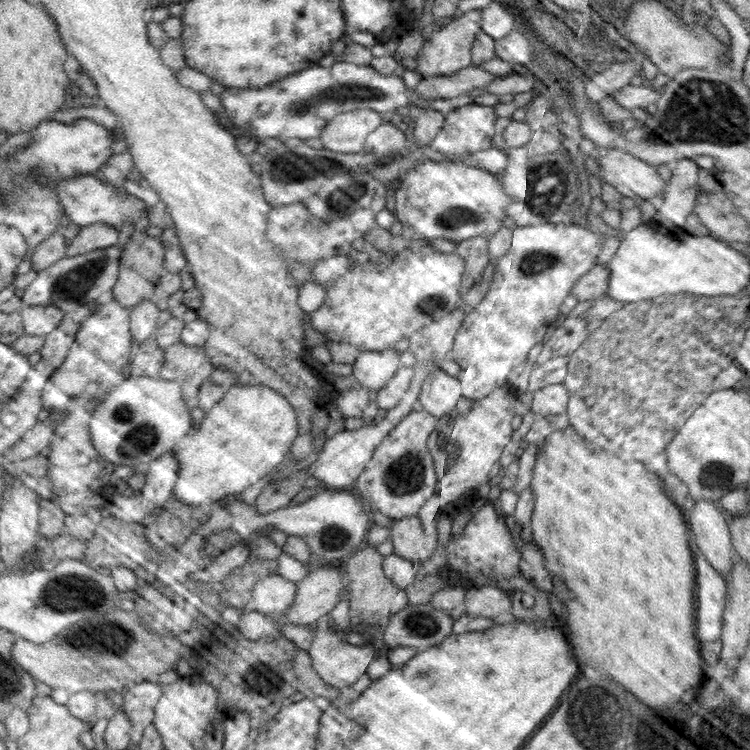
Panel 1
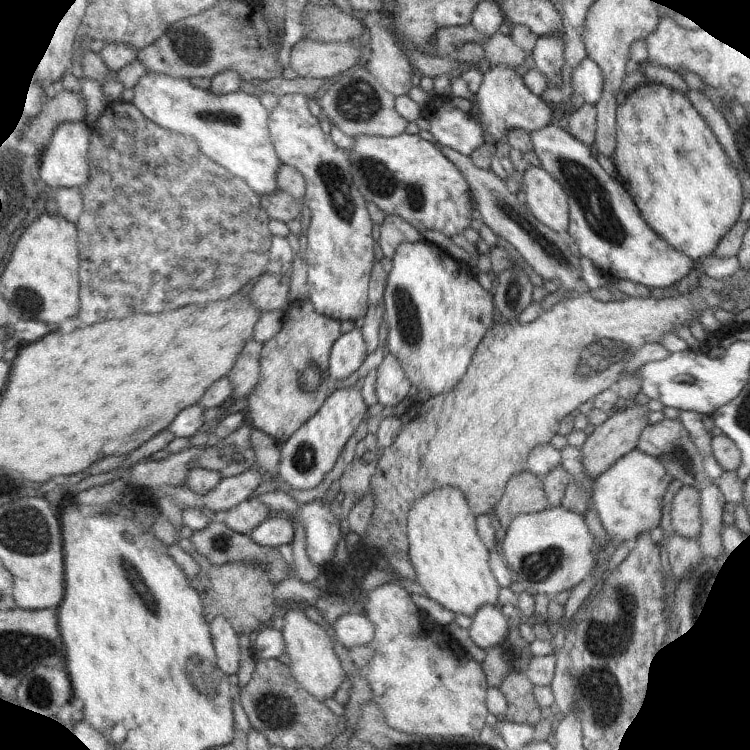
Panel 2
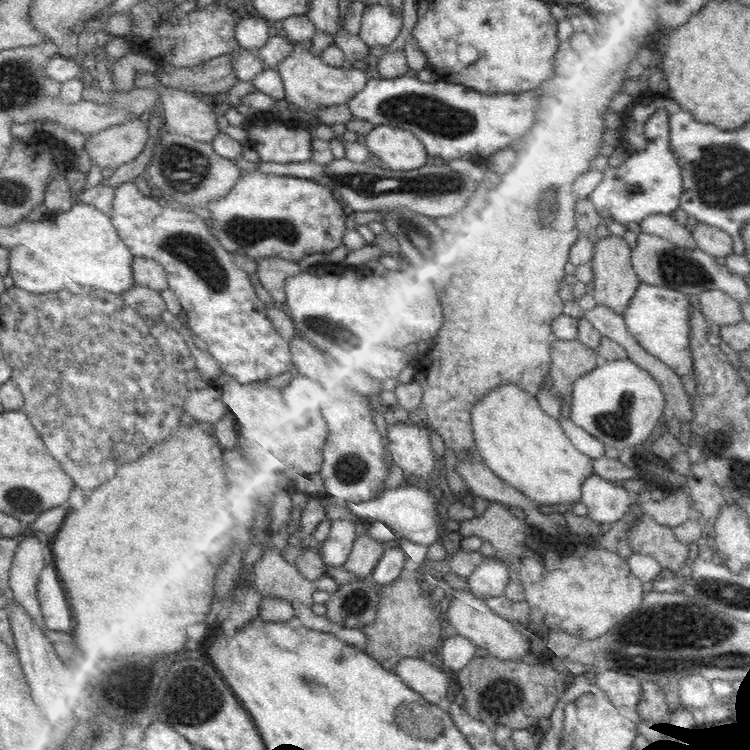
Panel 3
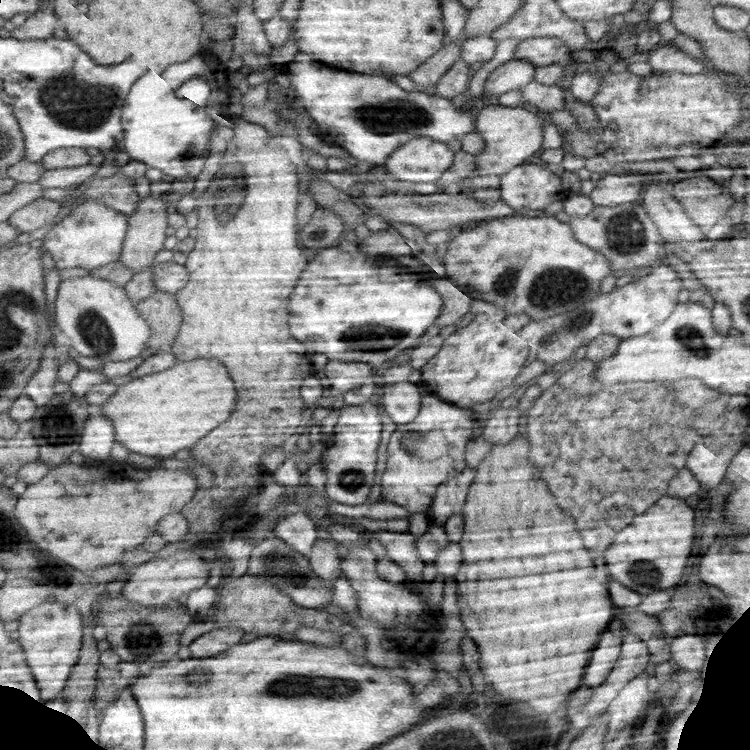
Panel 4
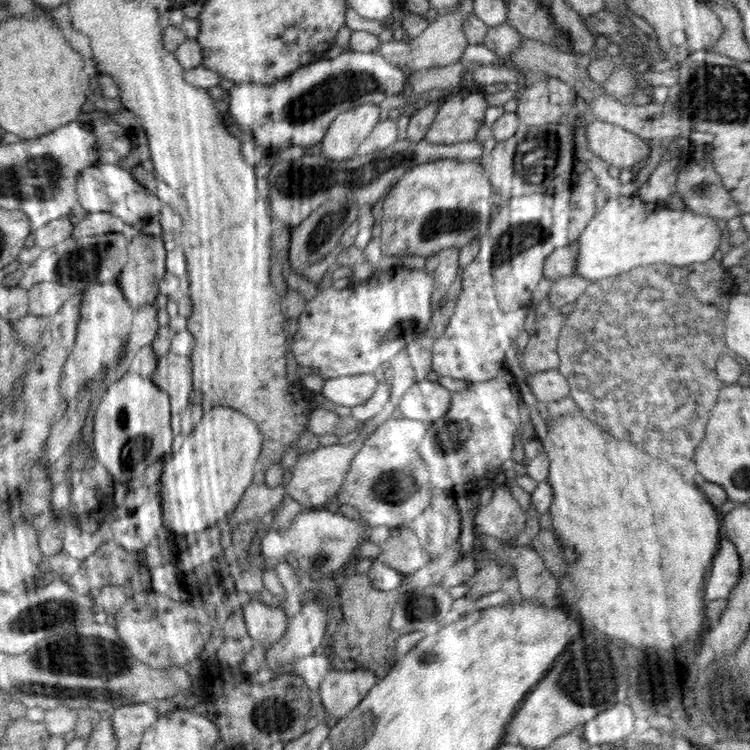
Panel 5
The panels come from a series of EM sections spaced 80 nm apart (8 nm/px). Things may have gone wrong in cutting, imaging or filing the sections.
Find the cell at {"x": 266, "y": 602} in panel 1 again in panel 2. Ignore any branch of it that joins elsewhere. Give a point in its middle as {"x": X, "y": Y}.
{"x": 354, "y": 631}

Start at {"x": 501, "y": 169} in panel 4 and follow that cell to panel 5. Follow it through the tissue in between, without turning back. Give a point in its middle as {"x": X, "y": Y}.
{"x": 443, "y": 42}

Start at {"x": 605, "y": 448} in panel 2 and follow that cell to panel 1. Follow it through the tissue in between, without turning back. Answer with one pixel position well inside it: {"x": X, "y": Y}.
{"x": 141, "y": 261}

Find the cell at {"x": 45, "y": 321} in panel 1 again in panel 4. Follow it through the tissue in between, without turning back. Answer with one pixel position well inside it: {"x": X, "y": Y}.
{"x": 39, "y": 213}

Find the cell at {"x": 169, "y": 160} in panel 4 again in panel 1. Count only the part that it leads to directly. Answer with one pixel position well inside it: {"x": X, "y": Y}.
{"x": 86, "y": 200}

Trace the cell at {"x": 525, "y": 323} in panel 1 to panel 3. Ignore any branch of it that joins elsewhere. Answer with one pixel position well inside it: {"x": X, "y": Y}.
{"x": 218, "y": 301}

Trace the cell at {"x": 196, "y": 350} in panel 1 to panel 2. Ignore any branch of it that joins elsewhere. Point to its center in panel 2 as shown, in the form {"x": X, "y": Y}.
{"x": 523, "y": 492}

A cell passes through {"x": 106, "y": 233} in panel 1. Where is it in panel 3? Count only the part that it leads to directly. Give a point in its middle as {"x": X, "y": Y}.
{"x": 663, "y": 226}

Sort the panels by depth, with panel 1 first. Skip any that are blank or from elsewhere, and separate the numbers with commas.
1, 5, 3, 2, 4

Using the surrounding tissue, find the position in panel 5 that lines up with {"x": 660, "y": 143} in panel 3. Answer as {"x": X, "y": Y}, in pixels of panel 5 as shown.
{"x": 96, "y": 154}

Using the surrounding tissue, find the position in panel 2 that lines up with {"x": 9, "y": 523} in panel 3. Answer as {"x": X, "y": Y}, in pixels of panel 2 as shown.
{"x": 0, "y": 309}

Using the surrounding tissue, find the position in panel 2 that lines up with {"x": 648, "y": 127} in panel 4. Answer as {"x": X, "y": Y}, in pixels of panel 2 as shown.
{"x": 417, "y": 0}

